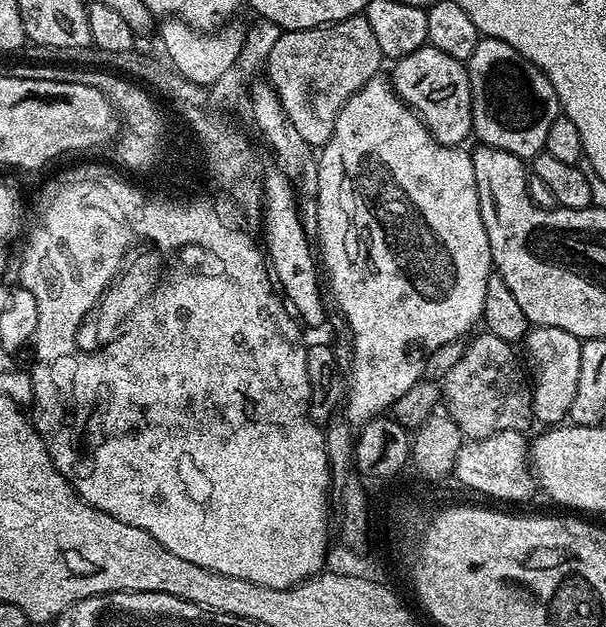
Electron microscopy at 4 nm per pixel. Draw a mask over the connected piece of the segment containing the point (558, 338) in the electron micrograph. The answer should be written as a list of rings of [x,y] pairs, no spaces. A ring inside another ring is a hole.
[[[532,326],[527,332],[525,348],[527,347],[528,360],[526,359],[526,362],[533,376],[531,400],[536,420],[540,424],[545,423],[544,426],[558,426],[571,414],[580,372],[580,345],[579,339],[563,329]],[[529,362],[531,362],[531,367]],[[533,374],[535,374],[535,379]]]

